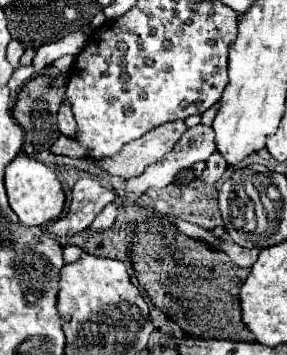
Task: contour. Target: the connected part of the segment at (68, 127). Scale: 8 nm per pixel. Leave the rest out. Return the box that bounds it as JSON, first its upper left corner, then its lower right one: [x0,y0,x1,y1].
[58,104,78,138]

